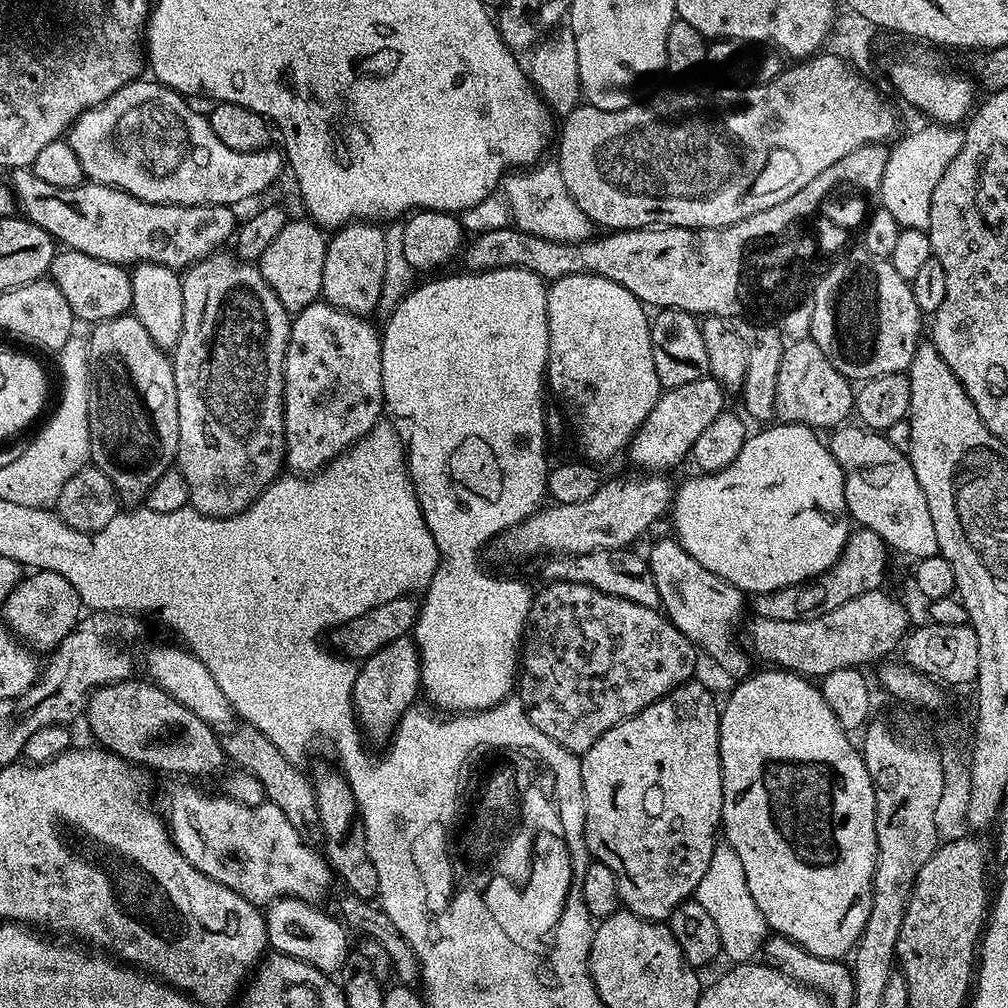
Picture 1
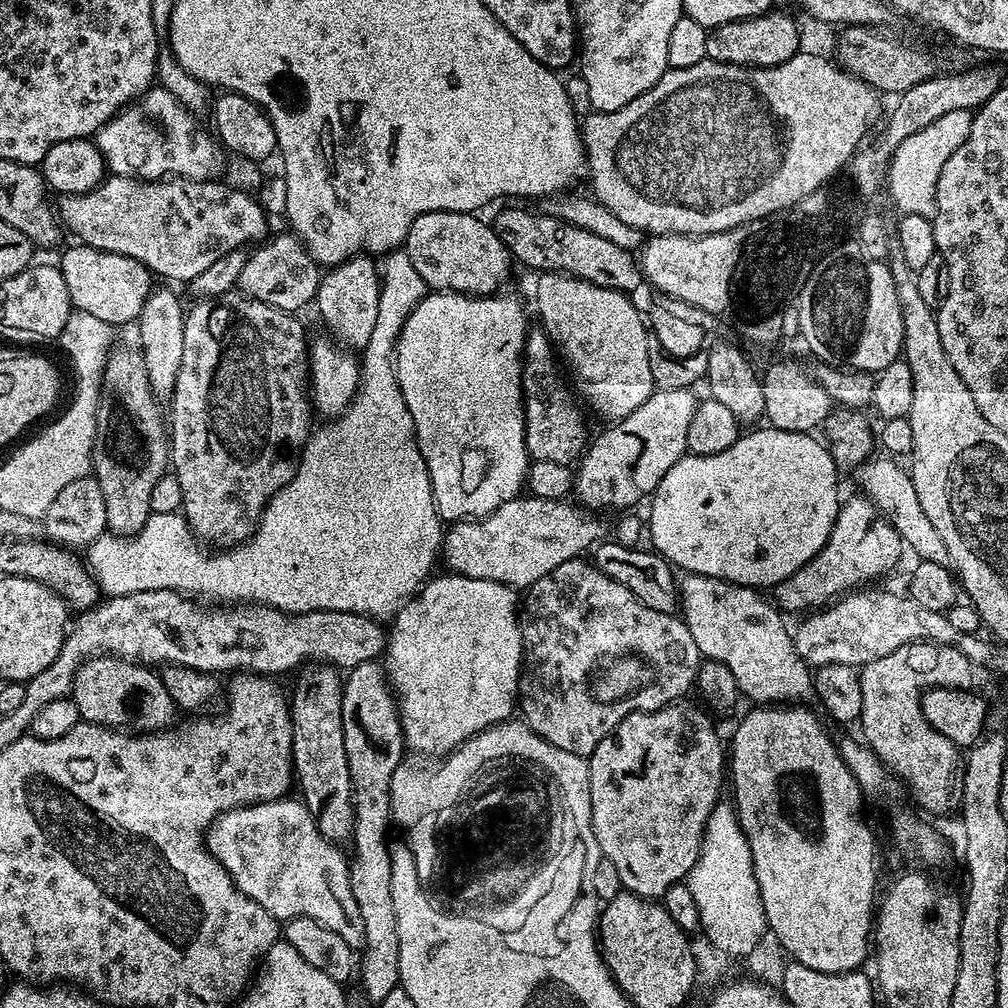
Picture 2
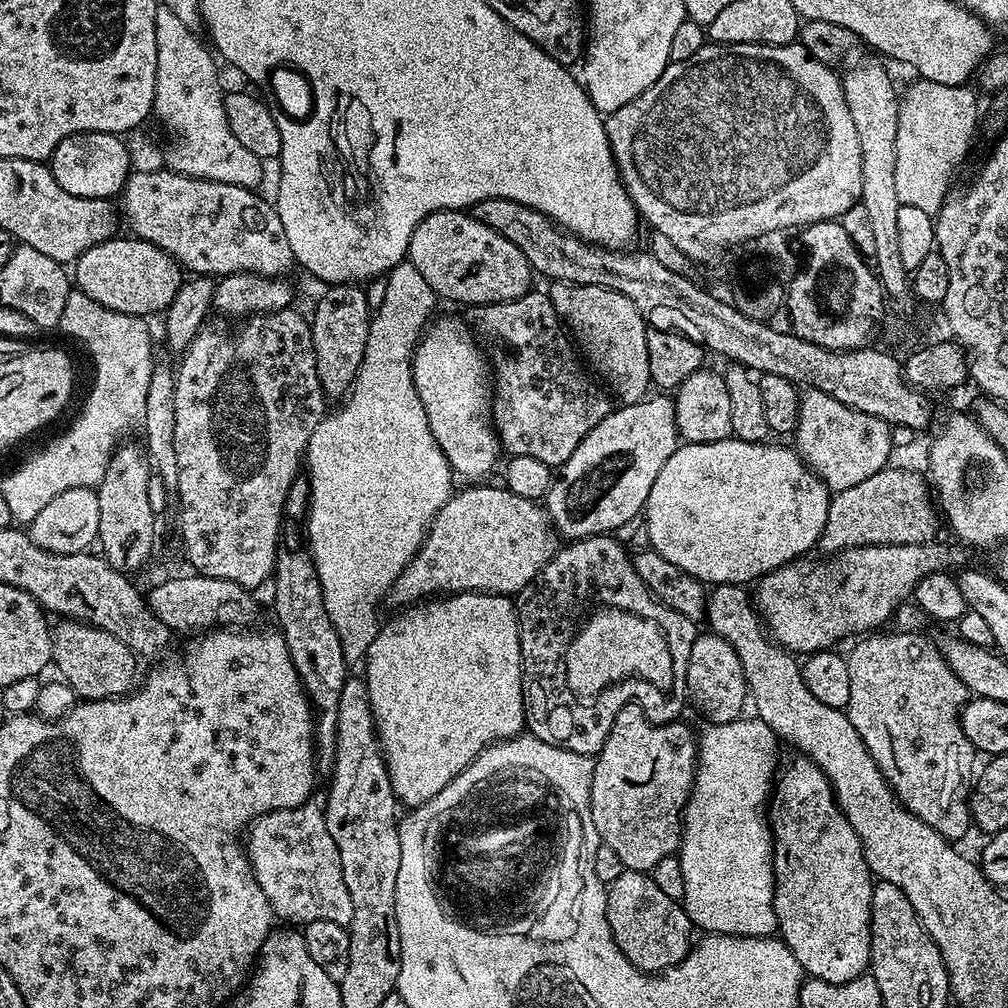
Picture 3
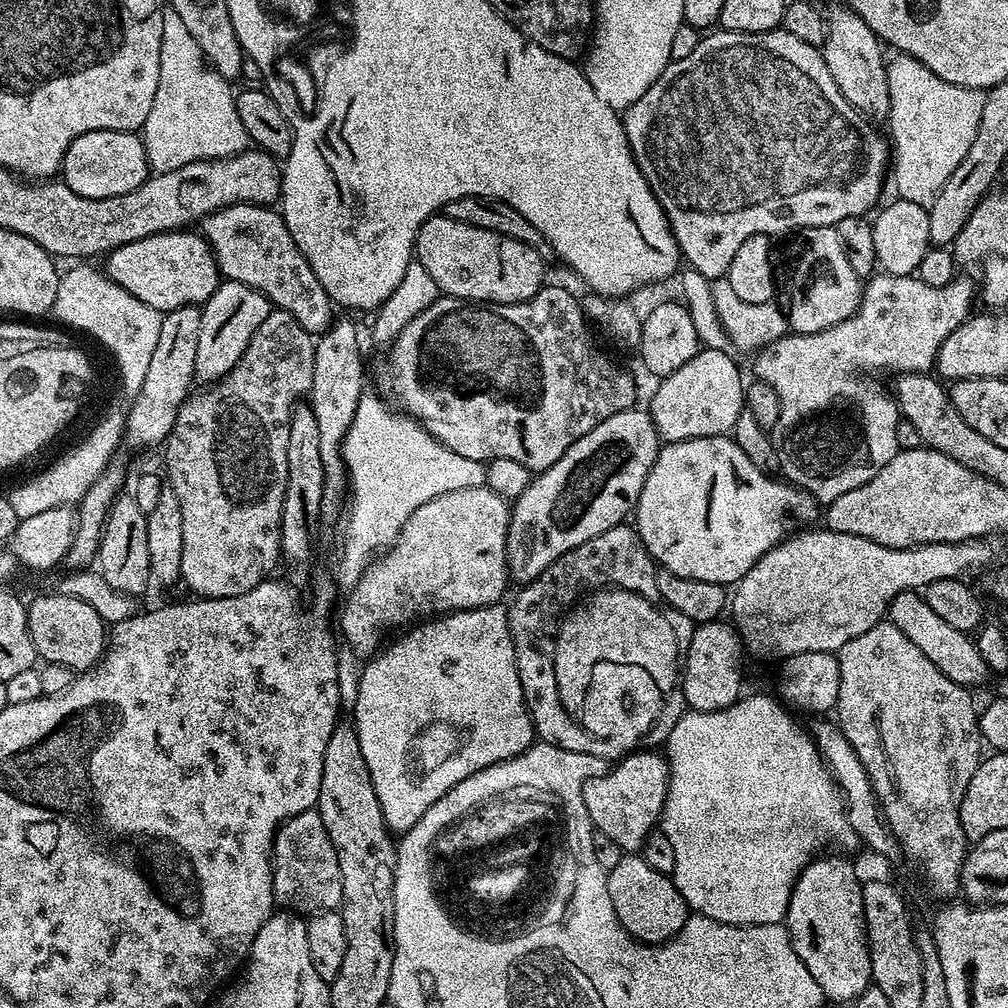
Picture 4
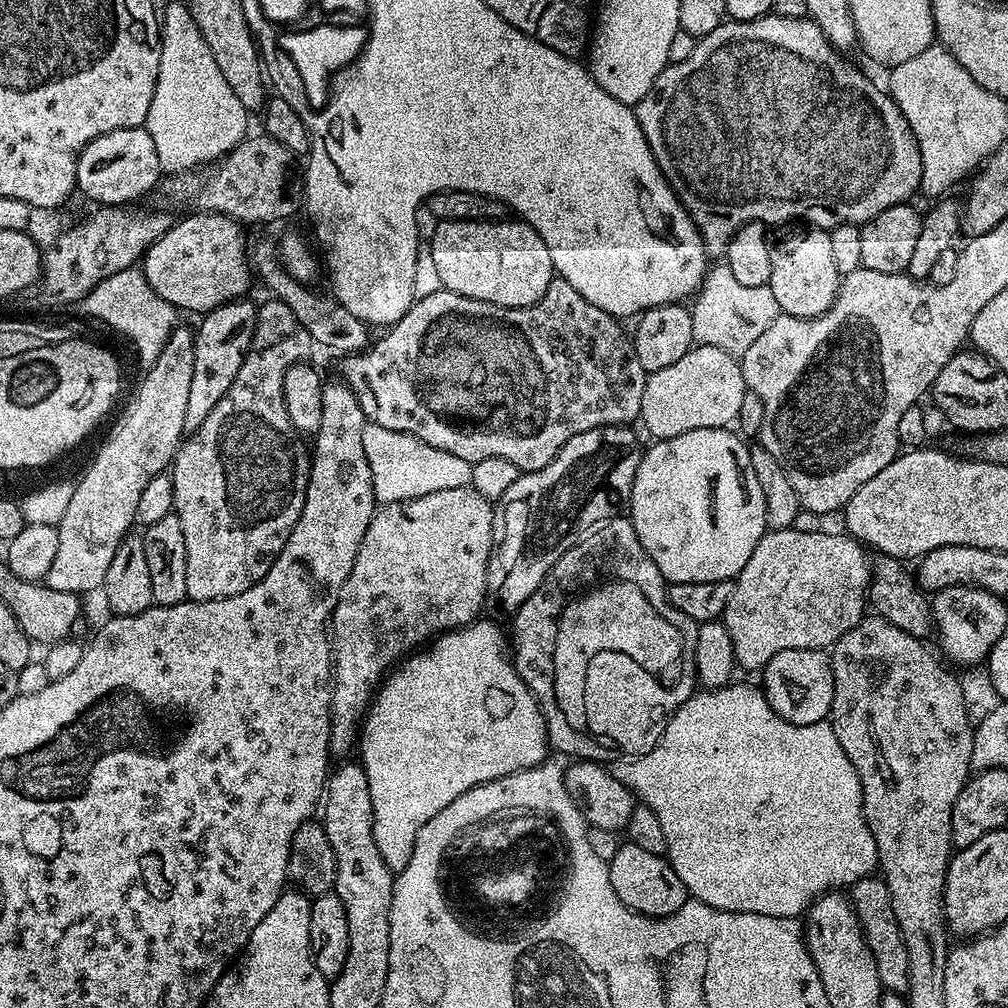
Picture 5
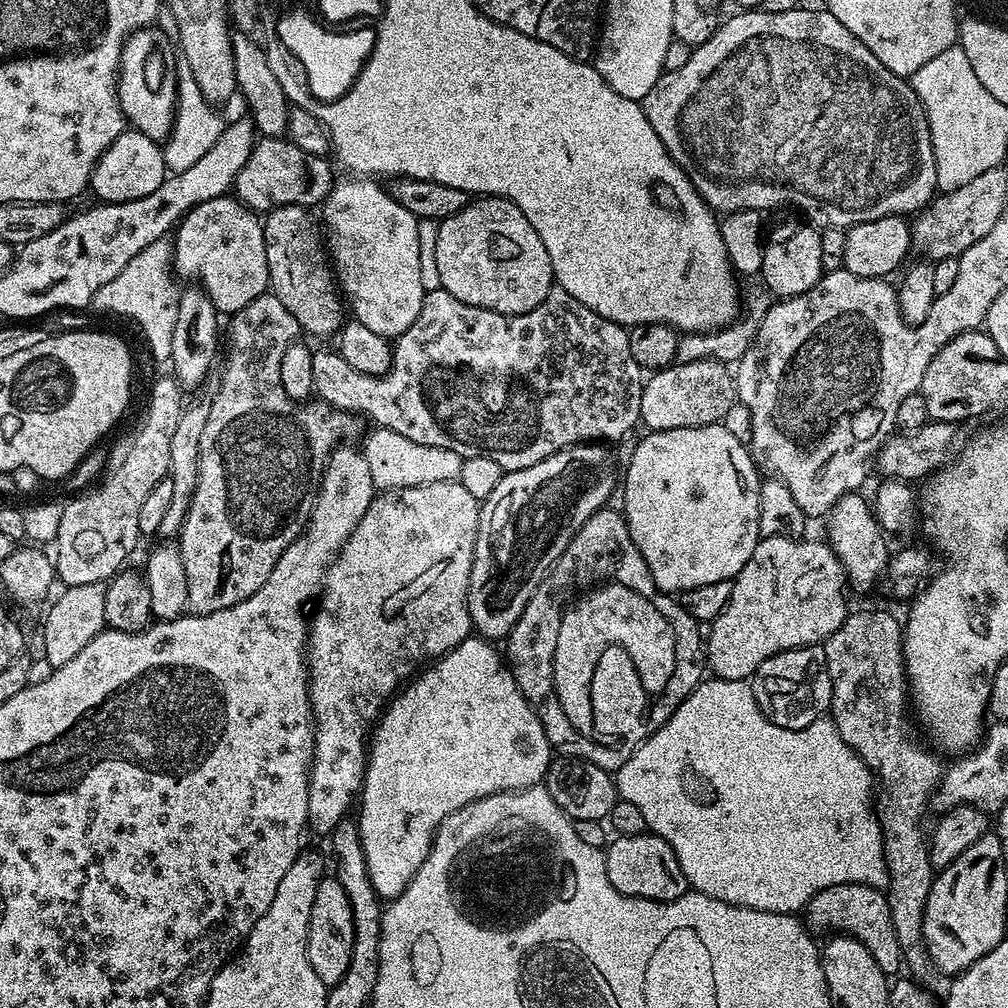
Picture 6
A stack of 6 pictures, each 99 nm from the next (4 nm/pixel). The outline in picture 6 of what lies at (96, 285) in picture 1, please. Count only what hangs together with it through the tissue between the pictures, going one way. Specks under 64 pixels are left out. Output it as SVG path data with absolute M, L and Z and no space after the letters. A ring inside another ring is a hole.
M225 194L210 198L187 212L174 232L174 268L184 276L197 276L199 287L204 289L217 313L231 314L242 310L254 298L269 291L269 275L266 258L266 242L263 238L264 225L261 217L251 208L241 204L235 195Z

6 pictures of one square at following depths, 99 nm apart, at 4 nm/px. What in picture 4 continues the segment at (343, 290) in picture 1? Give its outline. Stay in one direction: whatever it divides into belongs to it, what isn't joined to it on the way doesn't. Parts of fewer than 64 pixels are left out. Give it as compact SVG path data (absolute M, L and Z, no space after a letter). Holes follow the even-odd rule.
M337 319L327 332L315 341L314 378L307 399L314 410L318 422L318 439L322 450L324 467L324 502L331 506L336 500L336 492L345 491L346 469L344 466L344 439L354 422L360 397L365 395L364 360L360 357L360 336L348 320Z

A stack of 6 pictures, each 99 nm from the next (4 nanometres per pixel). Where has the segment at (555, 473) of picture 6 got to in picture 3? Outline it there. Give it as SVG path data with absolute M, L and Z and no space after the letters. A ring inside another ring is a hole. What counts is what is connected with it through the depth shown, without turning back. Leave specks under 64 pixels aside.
M649 395L634 404L624 404L608 413L582 442L566 458L564 464L559 465L558 475L553 479L548 495L542 504L548 513L549 521L557 533L565 541L586 540L589 536L603 536L615 533L615 528L624 528L632 519L643 513L644 505L650 498L650 486L658 479L662 466L666 466L666 458L674 454L678 447L678 433L676 430L676 415L674 403L667 395Z

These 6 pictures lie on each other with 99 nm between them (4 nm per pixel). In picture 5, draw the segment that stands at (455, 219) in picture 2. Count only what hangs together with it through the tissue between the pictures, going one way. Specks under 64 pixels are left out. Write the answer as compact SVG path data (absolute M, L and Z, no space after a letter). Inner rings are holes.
M519 218L504 220L475 220L474 222L439 221L432 232L430 243L434 266L438 269L438 278L447 291L462 294L466 298L474 298L482 302L490 302L503 308L525 308L546 294L546 286L554 279L554 269L550 262L550 250L546 250L546 242L534 229Z

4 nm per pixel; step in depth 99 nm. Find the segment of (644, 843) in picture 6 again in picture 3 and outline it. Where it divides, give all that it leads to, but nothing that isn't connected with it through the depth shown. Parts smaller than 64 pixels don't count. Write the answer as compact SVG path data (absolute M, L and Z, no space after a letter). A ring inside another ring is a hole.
M626 870L622 874L618 874L618 878L614 878L612 884L607 885L607 890L610 930L614 934L616 945L635 968L649 974L655 974L682 962L682 958L686 956L694 943L694 935L692 936L694 925L681 901L670 898L670 894L666 894L658 886L658 882L654 882L651 875L646 872Z

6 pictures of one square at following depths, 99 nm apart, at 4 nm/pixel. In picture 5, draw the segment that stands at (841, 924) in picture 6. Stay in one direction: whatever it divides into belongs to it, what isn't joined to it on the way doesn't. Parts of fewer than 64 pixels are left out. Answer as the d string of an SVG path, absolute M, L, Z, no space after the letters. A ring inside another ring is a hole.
M876 874L863 876L861 880L850 885L850 899L860 928L864 931L866 942L874 954L881 989L901 994L907 993L910 958L906 954L906 942L902 942L902 930L898 930L898 922L890 906L890 894L886 890L883 879Z

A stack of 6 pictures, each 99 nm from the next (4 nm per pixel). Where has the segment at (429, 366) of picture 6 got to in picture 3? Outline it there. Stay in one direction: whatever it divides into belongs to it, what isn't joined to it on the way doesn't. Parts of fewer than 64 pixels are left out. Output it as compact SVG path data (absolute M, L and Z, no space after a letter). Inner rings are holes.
M529 290L525 296L505 304L473 307L466 320L475 339L482 345L494 373L494 403L490 408L490 419L498 433L501 449L508 456L538 458L538 462L559 466L570 458L570 454L574 454L578 442L582 442L582 438L586 438L586 434L590 434L590 430L594 430L594 426L598 426L598 422L613 411L614 404L609 393L600 392L601 385L576 365L577 349L569 333L562 327L552 299L543 291L536 291Z

